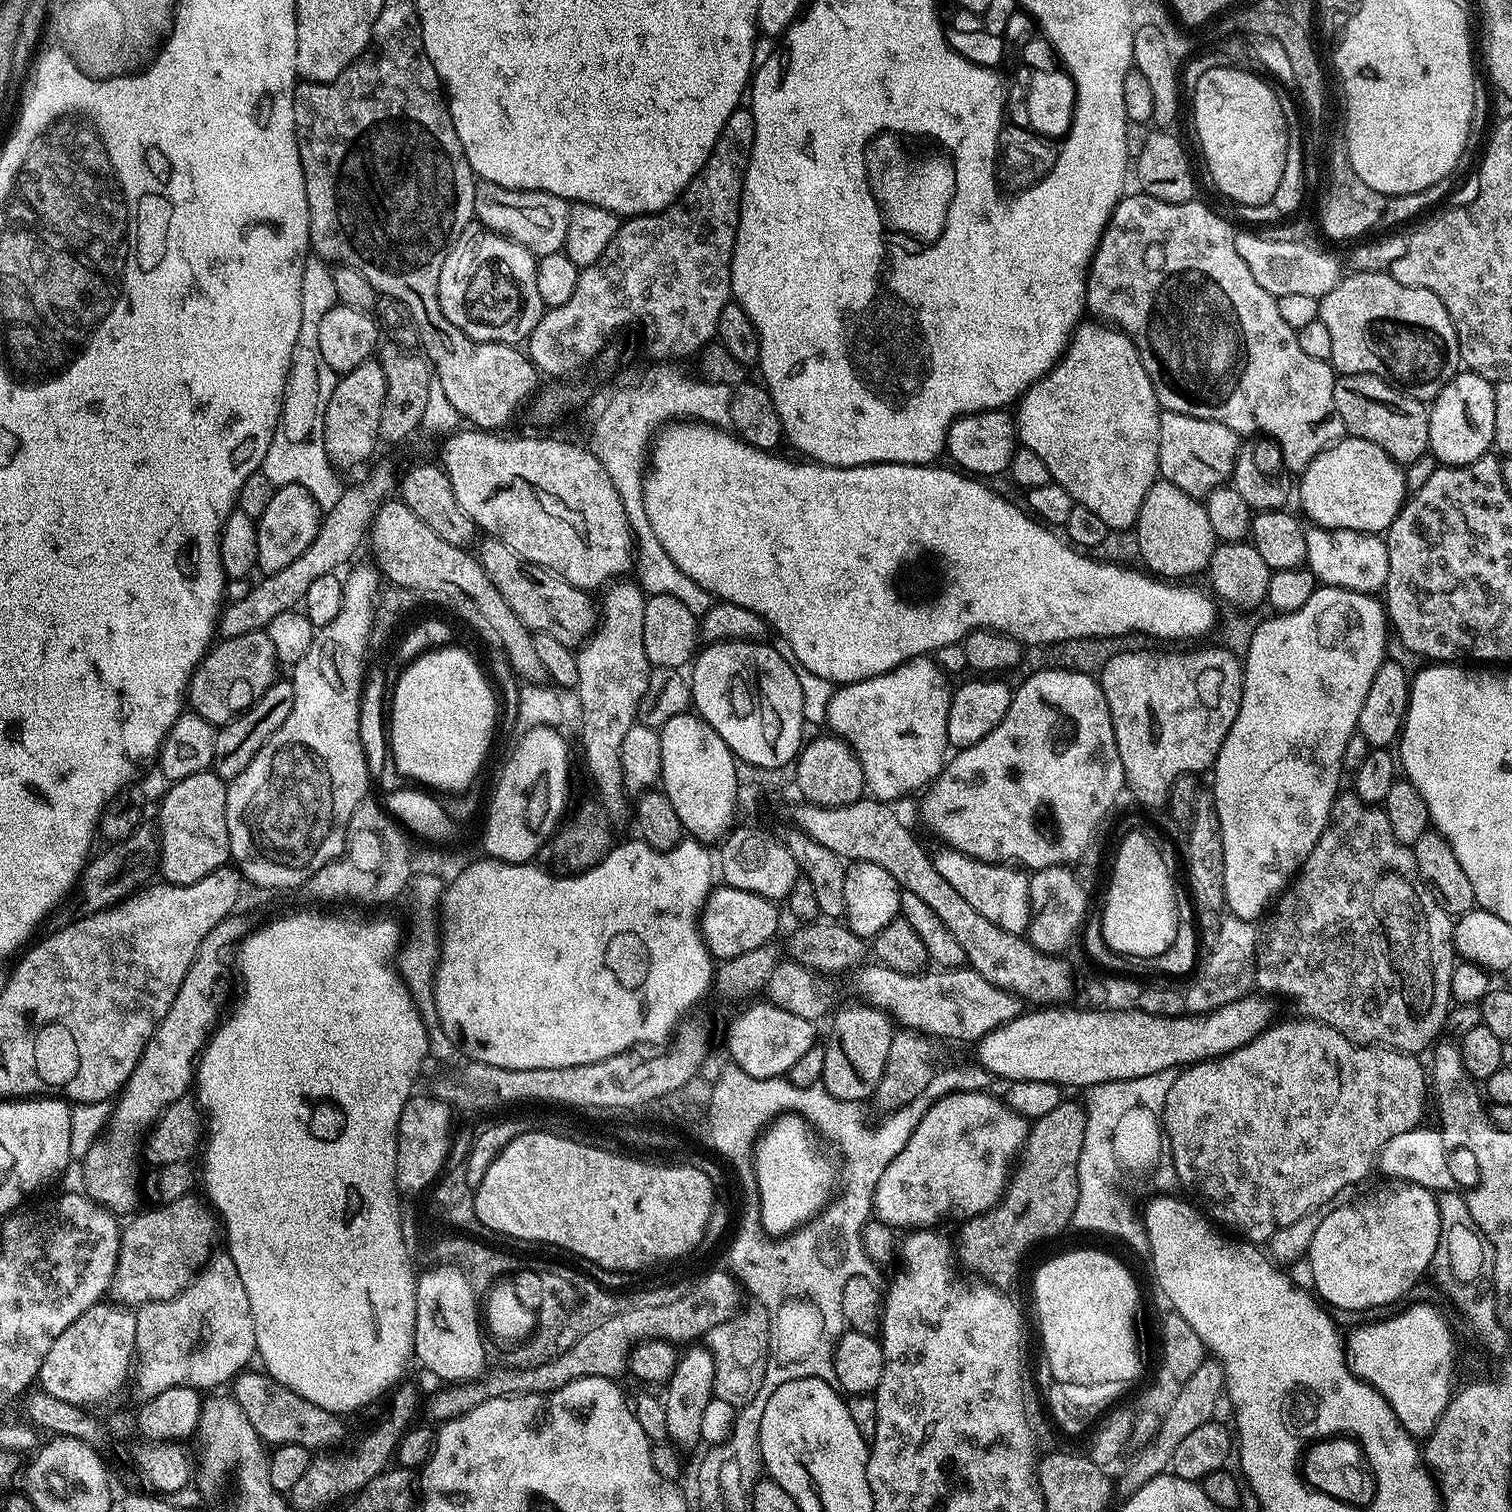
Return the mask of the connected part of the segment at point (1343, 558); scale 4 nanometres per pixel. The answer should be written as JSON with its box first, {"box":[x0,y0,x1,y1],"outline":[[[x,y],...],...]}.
{"box":[1305,527,1390,594],"outline":[[[1305,527],[1306,567],[1321,585],[1345,588],[1351,592],[1376,594],[1381,591],[1388,577],[1390,558],[1387,543],[1379,535],[1355,532],[1345,528]]]}

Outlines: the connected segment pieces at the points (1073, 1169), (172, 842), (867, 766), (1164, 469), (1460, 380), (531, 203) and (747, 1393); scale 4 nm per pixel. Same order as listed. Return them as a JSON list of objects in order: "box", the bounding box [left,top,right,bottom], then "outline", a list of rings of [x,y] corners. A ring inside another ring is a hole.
[{"box":[958,1099,1088,1290],"outline":[[[1061,1099],[1060,1104],[1050,1114],[1042,1114],[1028,1129],[1028,1141],[1024,1144],[1018,1158],[1018,1167],[1010,1180],[1010,1187],[1005,1191],[1004,1199],[991,1212],[983,1216],[973,1216],[963,1225],[958,1240],[958,1256],[965,1264],[973,1268],[977,1277],[989,1284],[995,1284],[1001,1290],[1011,1289],[1016,1275],[1020,1272],[1020,1259],[1027,1254],[1028,1248],[1039,1240],[1048,1240],[1056,1236],[1068,1223],[1073,1223],[1076,1215],[1076,1203],[1080,1197],[1078,1186],[1078,1158],[1082,1154],[1082,1142],[1086,1138],[1088,1109],[1076,1100]]]},{"box":[158,770,230,884],"outline":[[[209,770],[190,774],[190,778],[182,778],[171,785],[172,788],[164,796],[160,804],[160,856],[158,852],[158,872],[169,884],[193,884],[206,874],[225,867],[230,860],[230,838],[226,830],[226,794],[227,783],[221,776]]]},{"box":[827,660,952,802],"outline":[[[908,660],[880,676],[837,687],[832,695],[827,727],[832,727],[829,729],[856,753],[864,767],[867,791],[875,799],[897,802],[919,788],[927,789],[944,771],[950,752],[948,715],[952,692],[939,666],[930,661]]]},{"box":[1159,411,1241,498],"outline":[[[1161,411],[1159,475],[1186,494],[1197,498],[1207,497],[1209,492],[1229,483],[1241,443],[1238,433],[1230,430],[1230,426],[1222,426],[1222,422]]]},{"box":[1428,370,1495,465],"outline":[[[1461,370],[1431,401],[1428,446],[1441,465],[1469,464],[1493,447],[1495,393],[1493,381],[1482,378],[1477,372]]]},{"box":[475,182,570,258],"outline":[[[487,182],[477,183],[475,219],[493,232],[524,244],[539,258],[561,251],[570,226],[570,204],[549,192],[519,192]]]},{"box":[706,1306,770,1410],"outline":[[[755,1306],[742,1310],[737,1316],[722,1322],[722,1326],[714,1326],[706,1337],[706,1347],[716,1360],[714,1370],[714,1396],[722,1402],[730,1402],[737,1410],[749,1404],[758,1394],[762,1386],[762,1378],[766,1374],[768,1361],[768,1331],[770,1315],[767,1308]]]}]

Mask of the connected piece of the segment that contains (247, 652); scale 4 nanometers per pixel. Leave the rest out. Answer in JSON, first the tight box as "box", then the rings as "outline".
{"box":[186,631,278,721],"outline":[[[267,631],[242,634],[242,638],[220,640],[192,672],[186,693],[187,707],[210,721],[215,721],[216,716],[228,718],[239,714],[278,679],[276,668],[278,669],[276,651]]]}

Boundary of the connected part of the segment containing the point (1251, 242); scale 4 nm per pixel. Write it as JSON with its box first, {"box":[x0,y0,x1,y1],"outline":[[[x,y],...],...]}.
{"box":[1234,231,1342,298],"outline":[[[1237,231],[1234,246],[1246,262],[1250,274],[1254,274],[1254,282],[1262,286],[1271,296],[1286,294],[1310,294],[1317,298],[1324,296],[1342,279],[1340,264],[1328,252],[1320,248],[1311,248],[1311,243],[1276,242],[1265,238],[1259,231]]]}

